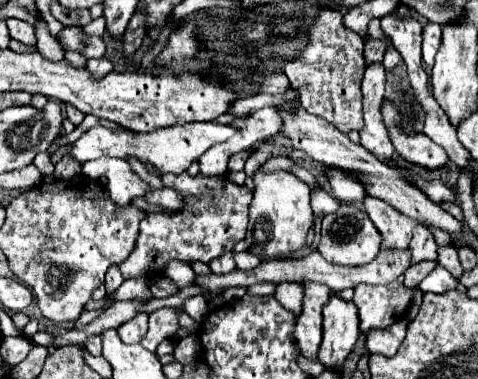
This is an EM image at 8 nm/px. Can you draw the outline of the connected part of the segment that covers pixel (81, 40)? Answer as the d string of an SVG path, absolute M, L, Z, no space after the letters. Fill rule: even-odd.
M63 27L63 31L57 35L57 41L61 43L63 49L75 49L83 51L87 47L87 35L81 27Z

